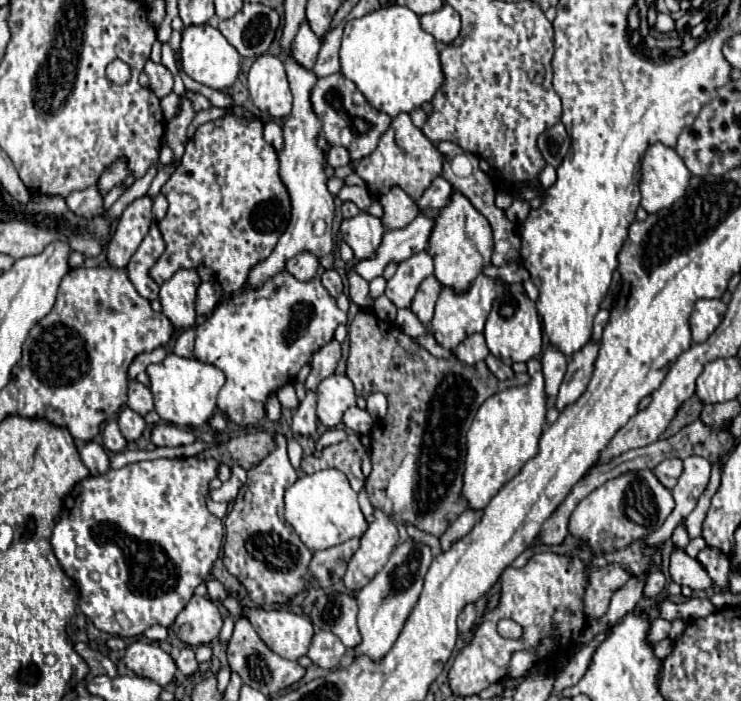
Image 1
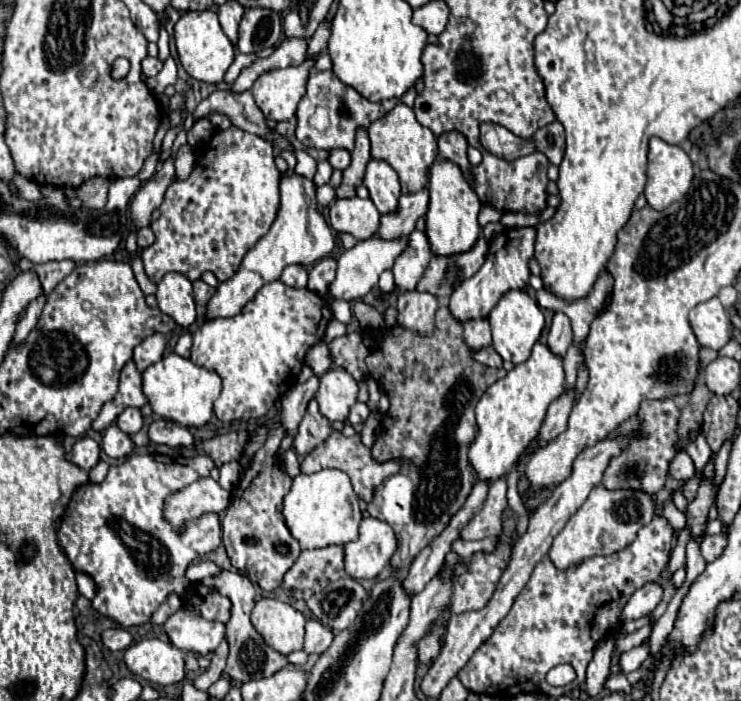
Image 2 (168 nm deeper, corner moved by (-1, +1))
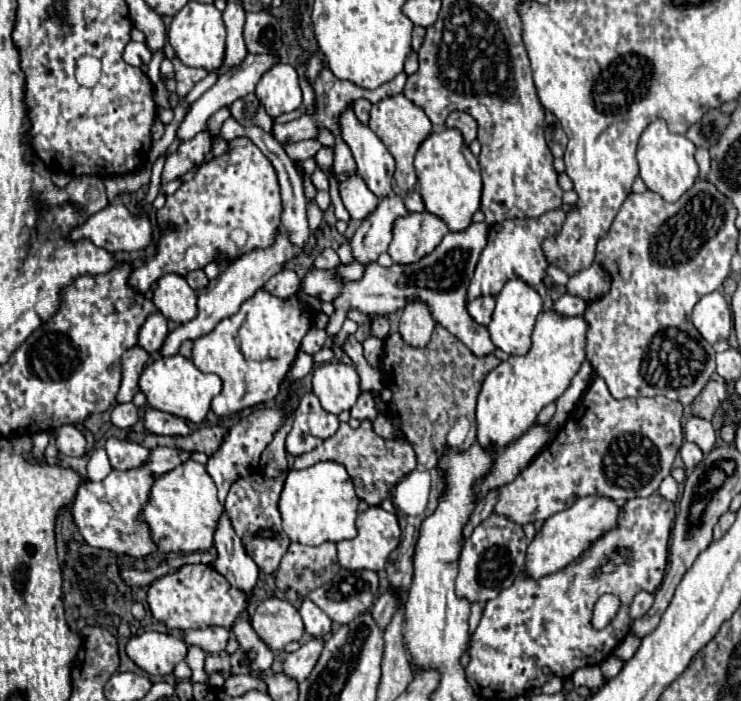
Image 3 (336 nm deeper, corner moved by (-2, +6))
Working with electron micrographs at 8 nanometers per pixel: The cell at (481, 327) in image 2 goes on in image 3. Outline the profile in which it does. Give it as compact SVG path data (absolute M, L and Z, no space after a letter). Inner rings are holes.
M479 297L479 299L475 299L475 301L469 303L467 311L475 319L475 323L487 327L487 323L491 323L493 307L495 307L495 299L493 297Z

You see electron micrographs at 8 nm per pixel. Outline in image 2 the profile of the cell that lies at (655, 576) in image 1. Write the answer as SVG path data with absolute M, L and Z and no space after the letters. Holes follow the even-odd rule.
M646 584L642 586L638 592L632 594L632 598L628 600L624 612L622 612L622 622L630 622L630 620L638 620L646 614L650 614L662 600L662 586L660 584Z

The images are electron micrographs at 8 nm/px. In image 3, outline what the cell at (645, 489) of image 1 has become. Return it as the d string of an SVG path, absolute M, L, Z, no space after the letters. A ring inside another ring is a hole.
M587 495L583 499L577 499L567 511L559 511L551 515L551 519L543 523L543 529L535 535L535 539L531 541L527 549L527 563L525 563L527 575L545 577L573 563L587 547L591 547L591 543L595 543L607 531L617 527L619 513L621 513L621 505L615 503L613 499L599 497L599 495Z

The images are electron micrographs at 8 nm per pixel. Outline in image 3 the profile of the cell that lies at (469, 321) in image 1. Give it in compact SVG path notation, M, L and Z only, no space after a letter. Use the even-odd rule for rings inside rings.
M553 209L553 211L543 213L541 217L507 219L503 223L491 225L487 247L481 253L481 259L477 263L475 275L473 275L469 291L467 291L467 301L477 299L477 297L485 297L485 295L497 297L509 279L521 279L531 287L539 285L547 277L545 269L549 265L543 251L541 251L541 241L555 235L561 229L563 221L565 221L565 211Z

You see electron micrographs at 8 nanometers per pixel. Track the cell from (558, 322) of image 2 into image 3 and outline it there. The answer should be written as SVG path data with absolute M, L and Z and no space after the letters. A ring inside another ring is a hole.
M565 293L565 295L561 295L559 301L553 305L553 311L555 311L557 315L561 315L561 317L575 317L575 315L583 315L585 307L587 307L587 303L585 303L583 299Z

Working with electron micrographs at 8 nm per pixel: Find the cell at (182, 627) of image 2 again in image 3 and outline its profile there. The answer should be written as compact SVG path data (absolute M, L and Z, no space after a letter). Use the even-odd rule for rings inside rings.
M207 627L207 629L187 629L183 631L183 641L187 645L201 647L205 653L221 653L227 645L229 631L223 627Z

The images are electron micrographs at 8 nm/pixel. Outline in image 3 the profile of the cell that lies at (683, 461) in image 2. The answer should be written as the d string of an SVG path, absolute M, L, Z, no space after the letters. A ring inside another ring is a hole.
M685 441L685 443L683 443L683 447L681 447L679 455L681 455L683 463L685 463L687 473L691 473L691 471L697 467L697 463L703 459L701 449L699 449L695 443L689 443L689 441Z

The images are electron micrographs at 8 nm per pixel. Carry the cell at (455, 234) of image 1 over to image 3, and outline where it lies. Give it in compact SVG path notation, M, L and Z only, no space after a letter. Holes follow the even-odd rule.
M457 129L431 133L431 137L421 143L415 155L415 171L419 177L425 209L443 219L449 231L465 231L471 225L473 213L481 207L483 185L477 157L473 157L469 147L463 143L461 133Z

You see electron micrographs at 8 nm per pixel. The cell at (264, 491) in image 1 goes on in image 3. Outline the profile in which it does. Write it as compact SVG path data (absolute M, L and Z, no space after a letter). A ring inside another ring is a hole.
M253 473L249 477L237 479L231 485L231 491L225 499L225 513L231 519L235 533L239 535L247 555L257 563L259 571L265 575L271 575L279 569L283 555L287 553L287 547L291 545L291 541L287 539L287 533L281 527L281 515L277 509L281 491L283 491L281 479L271 479L263 473Z

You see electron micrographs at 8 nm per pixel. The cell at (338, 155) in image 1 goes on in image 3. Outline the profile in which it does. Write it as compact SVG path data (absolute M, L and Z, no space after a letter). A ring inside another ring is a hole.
M341 139L335 145L335 153L333 153L333 169L337 175L341 175L343 171L355 173L355 161L351 155L351 149L347 147L347 143L343 143Z

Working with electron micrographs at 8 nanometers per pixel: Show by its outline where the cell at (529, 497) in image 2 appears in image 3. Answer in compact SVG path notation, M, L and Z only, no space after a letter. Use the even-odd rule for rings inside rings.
M595 377L585 391L581 403L575 407L571 417L557 431L551 447L545 447L525 469L515 477L513 483L499 489L495 513L511 519L513 523L525 525L537 519L547 519L567 509L575 499L585 495L605 495L619 503L633 497L649 497L657 493L659 483L671 473L673 461L683 443L683 405L667 397L635 397L635 399L613 399L601 377Z

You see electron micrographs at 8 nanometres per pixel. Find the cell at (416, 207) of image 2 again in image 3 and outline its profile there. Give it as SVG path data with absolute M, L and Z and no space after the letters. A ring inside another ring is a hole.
M399 195L383 197L377 209L361 223L361 227L355 231L351 239L351 249L355 259L365 265L377 261L377 257L385 253L391 243L391 231L395 219L403 215L409 215L403 197Z

